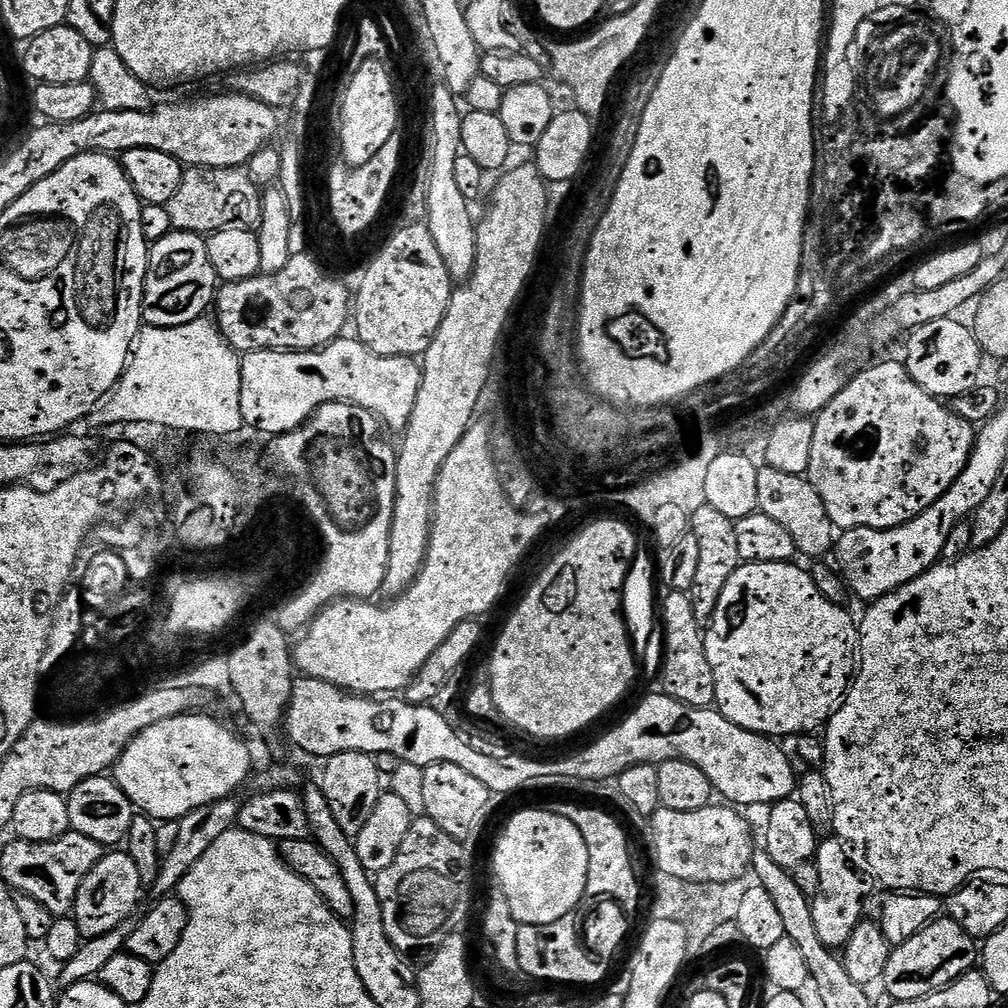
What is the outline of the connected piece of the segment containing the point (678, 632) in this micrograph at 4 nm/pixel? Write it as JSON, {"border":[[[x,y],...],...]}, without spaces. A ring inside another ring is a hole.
{"border":[[[669,591],[668,597],[663,597],[662,603],[658,608],[658,620],[662,625],[662,636],[664,632],[664,688],[663,695],[673,696],[678,702],[682,702],[686,706],[694,706],[695,708],[710,708],[716,703],[716,695],[714,694],[714,674],[710,670],[710,662],[706,658],[706,646],[704,645],[704,632],[702,626],[698,622],[698,618],[694,618],[694,606],[692,605],[692,597],[686,592]]]}

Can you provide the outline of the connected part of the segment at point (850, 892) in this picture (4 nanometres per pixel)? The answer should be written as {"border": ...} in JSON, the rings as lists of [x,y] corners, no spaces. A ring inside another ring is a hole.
{"border":[[[839,838],[821,839],[816,845],[814,859],[822,881],[822,886],[818,886],[818,894],[810,900],[814,926],[818,929],[818,938],[825,946],[840,950],[850,938],[850,934],[854,934],[854,926],[858,926],[861,920],[865,919],[864,903],[868,900],[870,880],[852,865],[848,856],[848,845]]]}

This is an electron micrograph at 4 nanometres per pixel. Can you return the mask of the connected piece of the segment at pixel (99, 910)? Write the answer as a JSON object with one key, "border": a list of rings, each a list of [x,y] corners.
{"border":[[[112,850],[105,854],[96,863],[94,870],[90,870],[90,874],[86,874],[76,895],[74,919],[81,937],[84,940],[89,940],[90,938],[98,938],[102,934],[110,934],[110,930],[114,930],[122,922],[133,919],[134,913],[132,911],[140,904],[140,891],[142,891],[142,885],[138,878],[138,866],[134,866],[134,858],[130,858],[127,851],[124,850]]]}

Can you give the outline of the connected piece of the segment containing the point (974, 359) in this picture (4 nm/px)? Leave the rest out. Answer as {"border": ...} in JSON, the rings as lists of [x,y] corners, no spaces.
{"border":[[[949,318],[938,322],[926,322],[926,326],[916,328],[907,337],[908,353],[902,356],[908,366],[910,378],[922,386],[931,396],[955,398],[977,387],[980,376],[982,353],[976,335],[967,323],[959,324],[959,319]]]}

